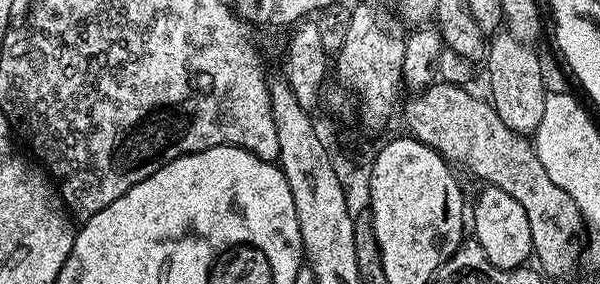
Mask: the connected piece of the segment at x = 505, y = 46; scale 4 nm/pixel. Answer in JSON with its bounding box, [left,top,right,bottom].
[485,30,549,137]

